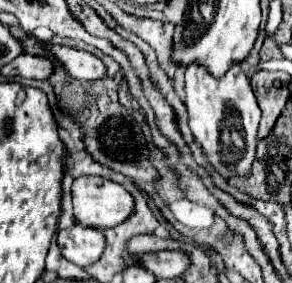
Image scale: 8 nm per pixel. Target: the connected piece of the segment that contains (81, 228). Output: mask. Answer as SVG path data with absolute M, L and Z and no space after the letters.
M81 223L63 229L57 233L57 245L61 255L79 265L79 267L89 267L95 261L99 261L99 257L105 251L105 235L99 229L89 229Z

